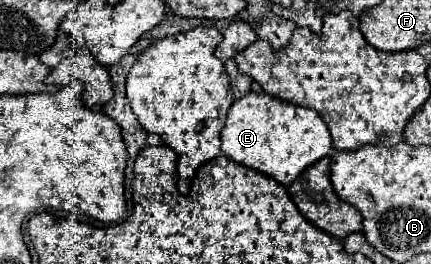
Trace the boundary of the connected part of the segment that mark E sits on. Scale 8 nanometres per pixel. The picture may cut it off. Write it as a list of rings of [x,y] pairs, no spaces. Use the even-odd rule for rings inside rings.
[[[249,92],[229,108],[221,130],[221,150],[231,162],[255,168],[275,178],[279,184],[289,186],[301,170],[331,154],[331,138],[327,134],[327,124],[315,110],[277,100],[265,92]]]

